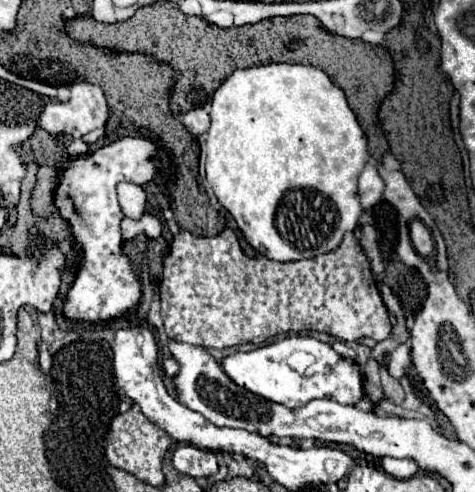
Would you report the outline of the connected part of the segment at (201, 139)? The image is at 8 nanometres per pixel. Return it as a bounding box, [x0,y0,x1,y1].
[197,64,369,262]

